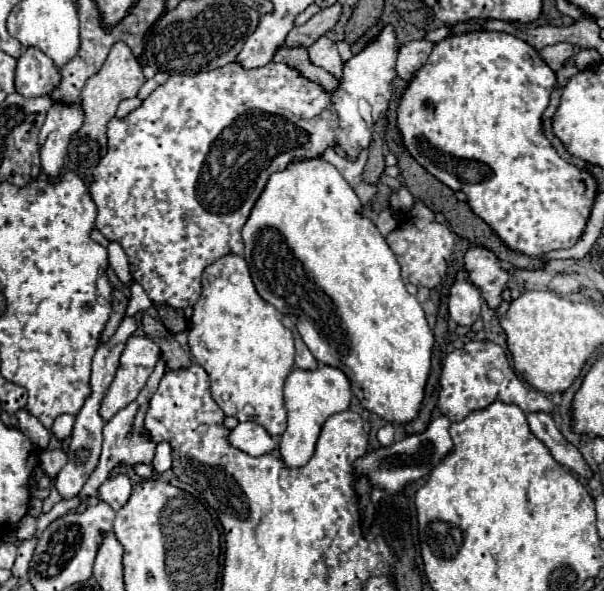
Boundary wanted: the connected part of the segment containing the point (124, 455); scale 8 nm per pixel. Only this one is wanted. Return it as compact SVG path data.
M163 356L159 358L153 374L149 376L146 386L139 392L137 398L125 406L121 412L117 412L103 428L103 452L101 452L101 460L99 460L99 466L95 468L95 472L89 476L89 480L85 482L83 490L79 492L81 498L89 498L89 496L95 496L97 494L97 488L107 480L109 472L119 466L119 464L129 464L129 466L137 466L137 464L151 464L153 456L155 456L155 444L147 440L147 433L144 433L144 418L145 412L149 408L149 402L158 388L161 378L163 378L167 366L165 366L165 360Z

